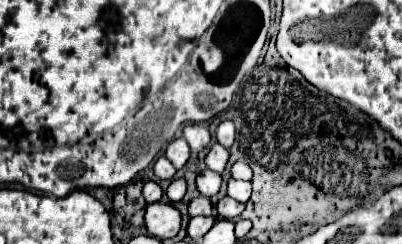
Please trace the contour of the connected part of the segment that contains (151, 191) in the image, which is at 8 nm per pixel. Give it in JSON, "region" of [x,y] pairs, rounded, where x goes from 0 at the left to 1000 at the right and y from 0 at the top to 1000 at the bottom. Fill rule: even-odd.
{"region":[[[366,746],[366,754],[356,762],[356,811],[361,811],[366,836],[376,836],[376,828],[396,828],[400,803],[405,803],[405,779],[396,770],[391,746]]]}

